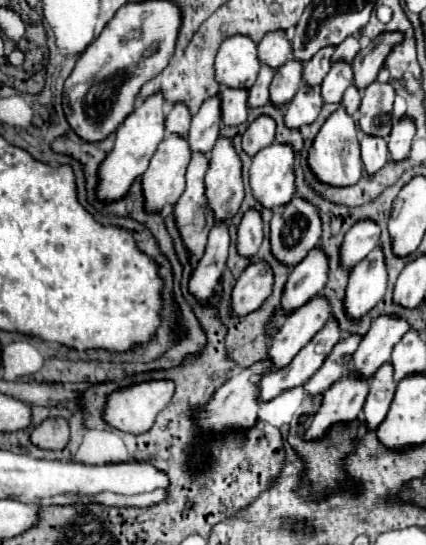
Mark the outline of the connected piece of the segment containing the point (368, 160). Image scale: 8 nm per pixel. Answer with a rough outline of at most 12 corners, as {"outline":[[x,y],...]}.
{"outline":[[359,131],[363,175],[389,161],[387,141]]}

